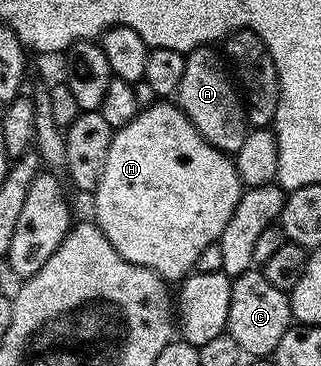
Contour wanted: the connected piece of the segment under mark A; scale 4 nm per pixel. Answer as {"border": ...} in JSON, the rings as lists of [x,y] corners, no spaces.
{"border":[[[202,47],[185,54],[183,79],[175,94],[175,104],[184,111],[187,119],[191,119],[195,131],[199,131],[211,147],[220,153],[235,155],[239,147],[243,147],[247,132],[245,106],[222,54],[218,50],[217,54],[215,50],[213,47]]]}

